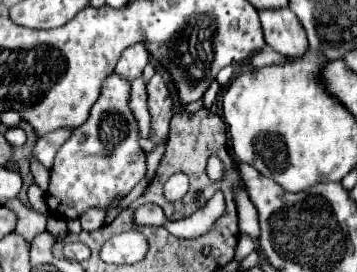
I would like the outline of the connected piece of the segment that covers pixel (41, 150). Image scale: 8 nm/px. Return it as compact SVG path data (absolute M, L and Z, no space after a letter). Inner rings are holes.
M59 128L47 136L41 136L33 148L33 156L45 166L51 168L53 166L53 158L57 154L57 150L61 148L61 144L73 134L75 128Z

